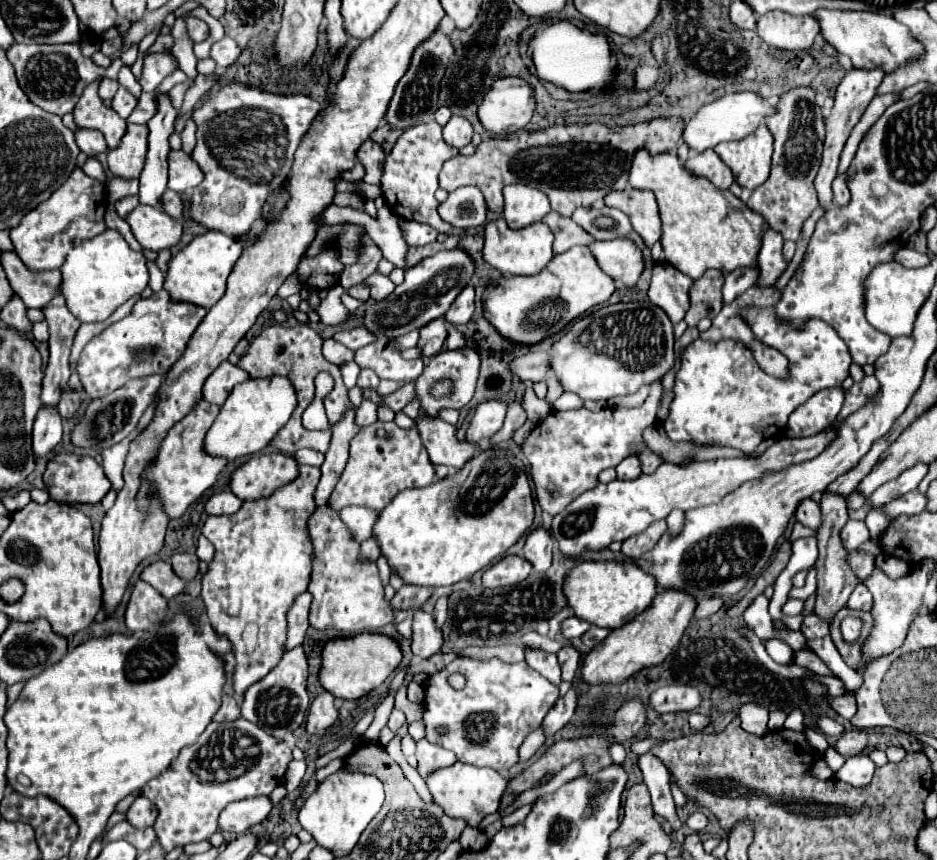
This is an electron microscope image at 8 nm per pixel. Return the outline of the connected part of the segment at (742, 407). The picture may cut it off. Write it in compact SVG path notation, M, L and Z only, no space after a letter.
M746 308L742 314L758 340L788 358L788 378L766 374L742 342L692 342L682 356L682 368L676 372L676 396L670 418L664 422L664 430L672 442L730 446L750 454L762 440L780 434L788 416L810 396L818 390L840 386L848 378L850 352L842 338L838 338L838 332L830 330L826 322L810 322L802 334L794 334L794 330L786 330L774 318L774 308Z

